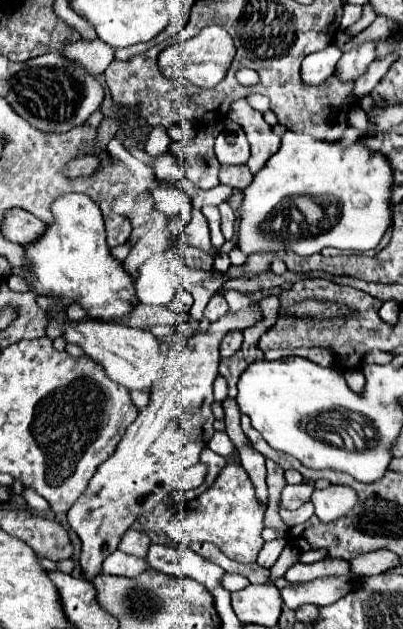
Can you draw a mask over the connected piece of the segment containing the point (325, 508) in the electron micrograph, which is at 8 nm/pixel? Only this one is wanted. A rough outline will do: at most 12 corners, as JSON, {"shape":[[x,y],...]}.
{"shape":[[328,486],[312,494],[322,522],[354,508],[356,492]]}

